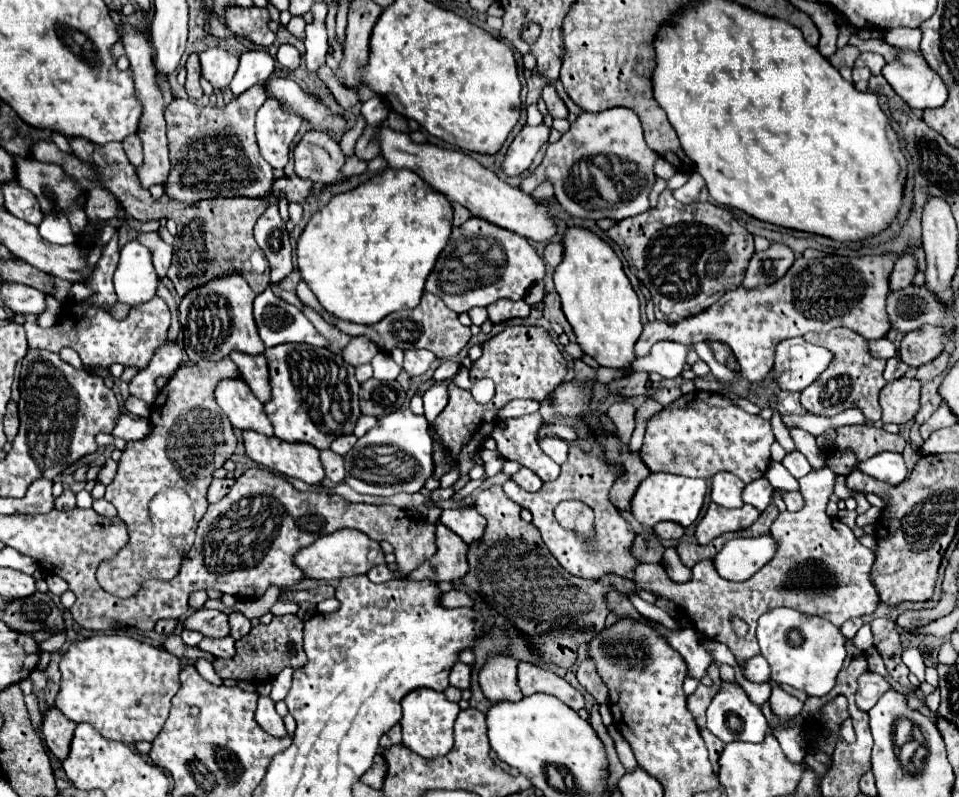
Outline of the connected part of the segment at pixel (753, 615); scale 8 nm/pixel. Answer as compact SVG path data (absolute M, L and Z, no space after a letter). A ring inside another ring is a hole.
M829 466L811 470L807 476L799 478L799 490L805 498L805 508L799 512L779 514L771 526L773 536L779 542L777 554L749 580L733 582L721 578L713 566L713 560L695 564L691 568L691 580L683 584L671 580L661 564L637 564L633 568L635 588L675 602L701 636L723 642L733 652L735 664L739 668L743 668L747 660L759 654L759 644L755 638L759 616L777 606L787 606L803 614L823 616L835 626L843 626L843 622L849 618L873 614L879 604L877 590L873 582L869 582L875 554L855 538L853 530L847 524L825 514L827 484L833 484L833 480L835 472ZM731 614L741 616L749 624L745 638L731 636Z

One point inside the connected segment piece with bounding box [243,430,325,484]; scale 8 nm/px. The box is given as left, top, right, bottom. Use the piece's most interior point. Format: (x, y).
(299, 460)

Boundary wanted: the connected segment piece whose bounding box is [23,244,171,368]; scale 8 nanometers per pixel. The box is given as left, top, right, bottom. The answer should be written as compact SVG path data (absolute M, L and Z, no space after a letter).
M105 244L101 258L99 258L97 266L93 268L91 276L87 280L83 280L83 284L93 290L93 296L89 296L87 300L81 300L81 302L69 302L67 310L61 312L59 320L51 328L41 328L37 324L35 314L25 314L23 328L27 332L29 348L59 352L63 346L69 346L79 352L79 356L87 368L109 368L115 362L119 362L123 366L145 368L151 362L155 350L167 338L169 320L171 320L169 308L163 298L153 296L149 302L131 306L129 314L125 318L117 320L109 312L117 304L117 294L113 290L113 274L117 270L117 264L119 264L119 246L117 246L117 250L111 250Z

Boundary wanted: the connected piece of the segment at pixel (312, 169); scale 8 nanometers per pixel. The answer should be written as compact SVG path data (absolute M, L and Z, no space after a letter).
M309 130L293 148L295 174L311 182L339 184L339 170L345 162L339 144L325 132Z

